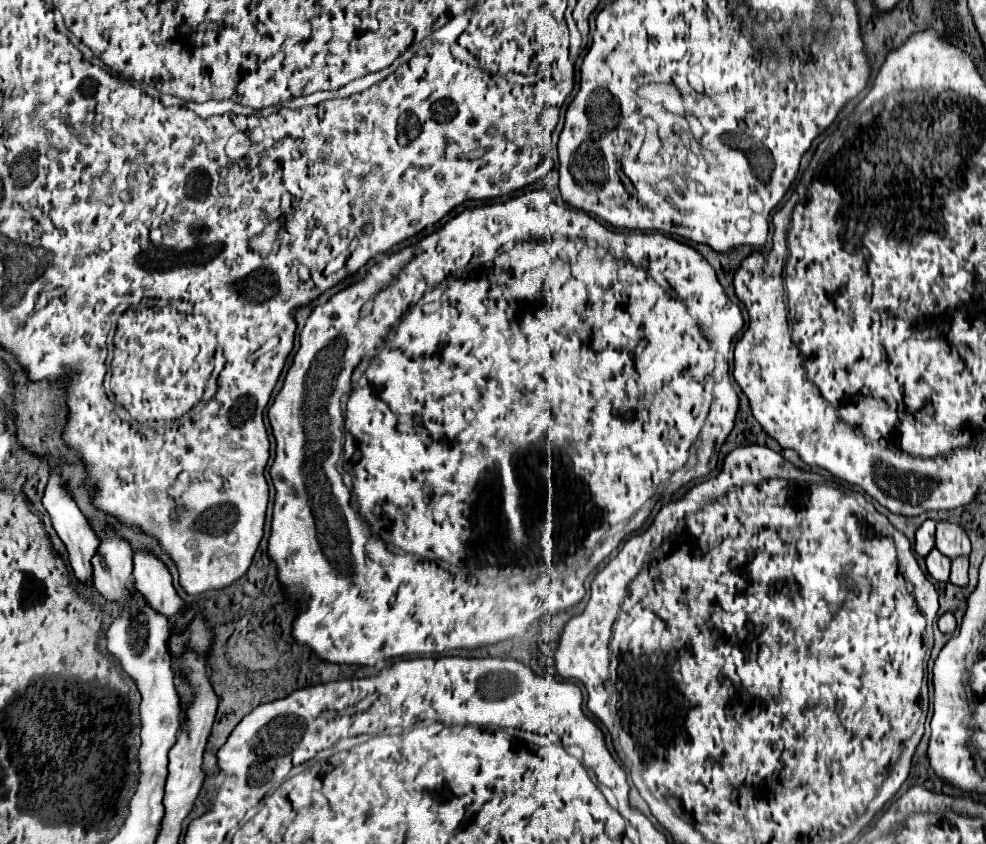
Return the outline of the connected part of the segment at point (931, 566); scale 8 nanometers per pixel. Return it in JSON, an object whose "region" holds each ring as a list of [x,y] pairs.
{"region":[[[933,548],[933,550],[927,554],[925,562],[927,562],[929,574],[931,574],[937,582],[949,582],[951,560],[949,560],[945,554],[941,554],[937,548]]]}

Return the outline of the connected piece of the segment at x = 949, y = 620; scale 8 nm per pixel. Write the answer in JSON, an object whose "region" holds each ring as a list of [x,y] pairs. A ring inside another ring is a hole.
{"region":[[[945,612],[939,616],[939,630],[943,634],[953,634],[955,626],[957,626],[957,622],[955,622],[955,616],[951,612]]]}

